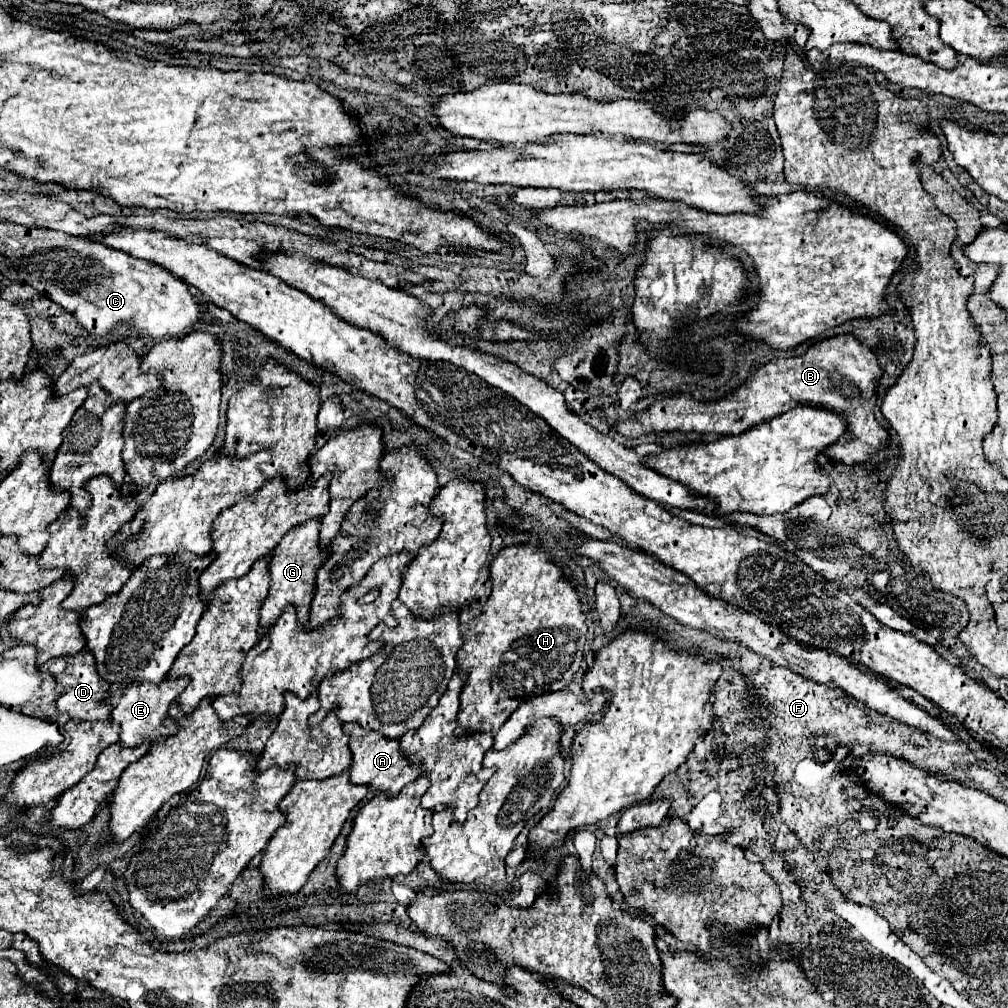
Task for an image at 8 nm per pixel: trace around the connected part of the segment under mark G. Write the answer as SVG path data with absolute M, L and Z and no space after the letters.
M311 518L301 526L295 526L293 530L289 530L289 534L285 534L285 538L281 538L281 542L277 544L277 550L273 550L273 560L269 564L271 588L269 588L267 600L261 606L261 622L259 622L263 632L271 628L271 622L275 622L283 614L287 604L293 604L297 608L299 622L309 620L309 608L315 594L313 588L315 588L317 570L323 566L325 558L331 552L329 548L319 546L319 528L321 528L321 518Z

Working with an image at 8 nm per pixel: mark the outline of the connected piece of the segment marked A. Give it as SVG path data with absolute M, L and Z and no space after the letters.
M345 724L343 730L351 736L349 740L349 748L353 752L353 764L351 764L351 782L355 784L363 784L363 786L371 786L377 792L389 792L389 794L397 794L401 792L401 788L413 780L417 780L421 776L421 764L417 760L411 760L403 754L399 740L391 740L385 738L381 732L363 728L359 724Z

